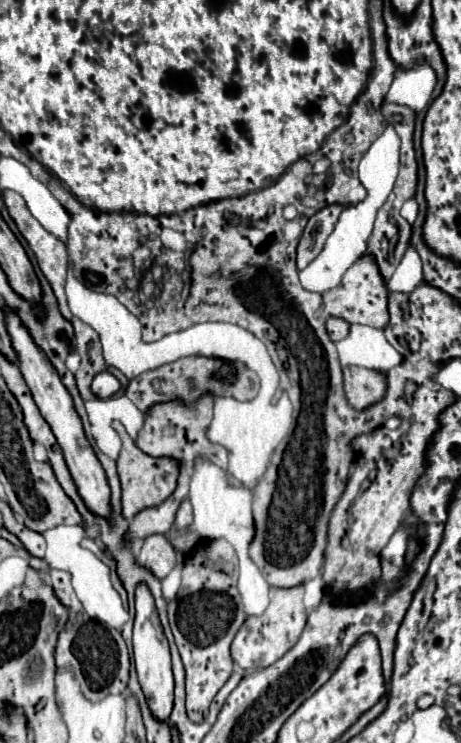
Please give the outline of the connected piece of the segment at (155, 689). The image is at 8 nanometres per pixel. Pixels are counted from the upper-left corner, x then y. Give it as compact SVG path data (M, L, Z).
M146 587L136 589L136 619L134 619L134 663L136 663L136 673L138 681L142 685L142 691L146 695L148 707L154 715L156 721L164 723L170 719L172 707L174 707L174 677L172 677L172 667L170 667L170 651L168 651L168 641L164 637L158 611L154 605L154 599Z

